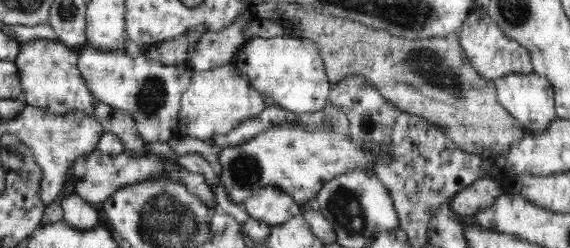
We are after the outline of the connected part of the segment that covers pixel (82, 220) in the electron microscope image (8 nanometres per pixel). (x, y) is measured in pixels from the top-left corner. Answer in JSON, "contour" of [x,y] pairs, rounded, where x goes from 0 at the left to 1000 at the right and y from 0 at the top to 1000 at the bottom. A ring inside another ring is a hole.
{"contour":[[[132,774],[112,782],[105,806],[111,847],[111,887],[130,919],[154,927],[179,895],[172,875],[168,831],[140,798]]]}

